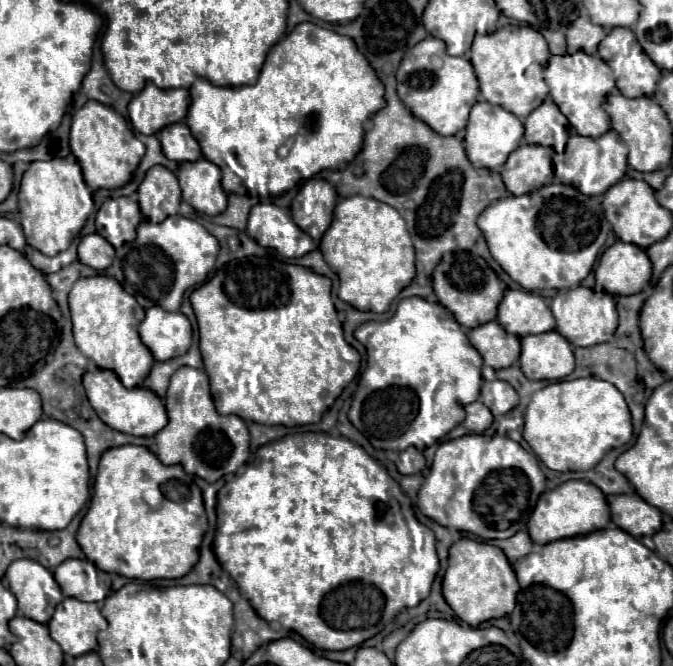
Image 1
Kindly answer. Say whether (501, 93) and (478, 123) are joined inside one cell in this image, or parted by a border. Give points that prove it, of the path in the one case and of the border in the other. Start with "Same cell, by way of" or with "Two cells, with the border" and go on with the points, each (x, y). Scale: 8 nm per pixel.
Two cells, with the border (481, 99), (489, 102), (489, 104), (502, 106), (505, 110), (512, 112), (515, 116), (517, 116), (517, 118), (523, 120)

